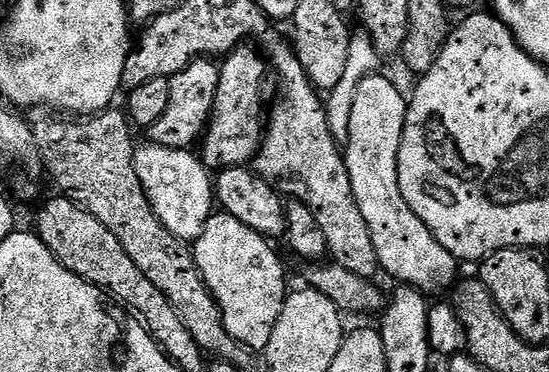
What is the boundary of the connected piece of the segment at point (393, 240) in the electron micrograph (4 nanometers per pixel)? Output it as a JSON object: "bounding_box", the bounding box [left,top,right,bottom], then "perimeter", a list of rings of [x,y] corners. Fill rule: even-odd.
{"bounding_box":[343,75,461,295],"perimeter":[[[382,75],[369,76],[357,87],[356,95],[353,97],[353,111],[349,124],[349,139],[343,153],[343,161],[347,164],[349,171],[349,183],[353,191],[353,199],[357,199],[357,207],[361,216],[365,219],[365,227],[369,227],[369,235],[373,235],[373,247],[377,247],[377,259],[380,270],[388,273],[393,280],[399,281],[400,286],[419,290],[424,295],[431,293],[446,294],[454,286],[460,276],[459,268],[461,262],[417,219],[413,207],[405,203],[405,195],[401,195],[399,186],[399,152],[401,151],[401,139],[405,131],[405,119],[407,118],[408,98]]]}

